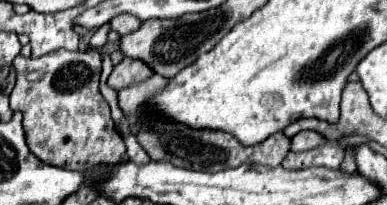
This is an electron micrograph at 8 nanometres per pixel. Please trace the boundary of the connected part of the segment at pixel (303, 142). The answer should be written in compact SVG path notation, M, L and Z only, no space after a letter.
M301 131L292 138L291 151L300 152L309 150L326 143L326 141L322 135L315 131Z

